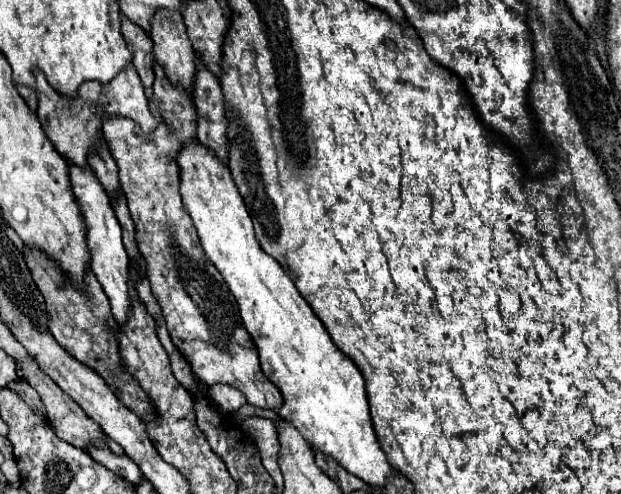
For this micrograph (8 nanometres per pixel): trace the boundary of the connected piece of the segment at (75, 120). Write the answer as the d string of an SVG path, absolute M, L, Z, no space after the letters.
M132 64L124 68L114 80L100 84L100 82L84 82L74 98L66 98L64 94L56 92L44 78L42 72L34 70L36 78L36 92L38 92L38 120L46 132L46 136L52 140L54 148L70 162L84 166L86 164L86 154L98 146L98 136L102 128L102 118L116 114L116 116L126 116L132 118L140 124L140 128L146 134L152 134L154 128L158 126L158 120L150 114L148 110L148 100L144 96L142 82L134 70Z

